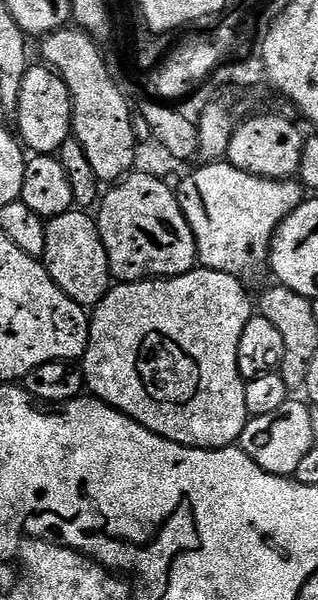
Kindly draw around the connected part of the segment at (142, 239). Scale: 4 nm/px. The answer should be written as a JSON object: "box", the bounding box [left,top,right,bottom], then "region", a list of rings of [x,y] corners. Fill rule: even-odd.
{"box":[94,170,197,282],"region":[[[133,170],[123,180],[113,183],[108,193],[103,193],[99,201],[100,213],[94,219],[102,242],[106,246],[108,268],[113,277],[120,282],[134,280],[158,280],[170,276],[181,276],[197,267],[196,239],[180,209],[180,197],[164,180],[151,176],[148,172]]]}

